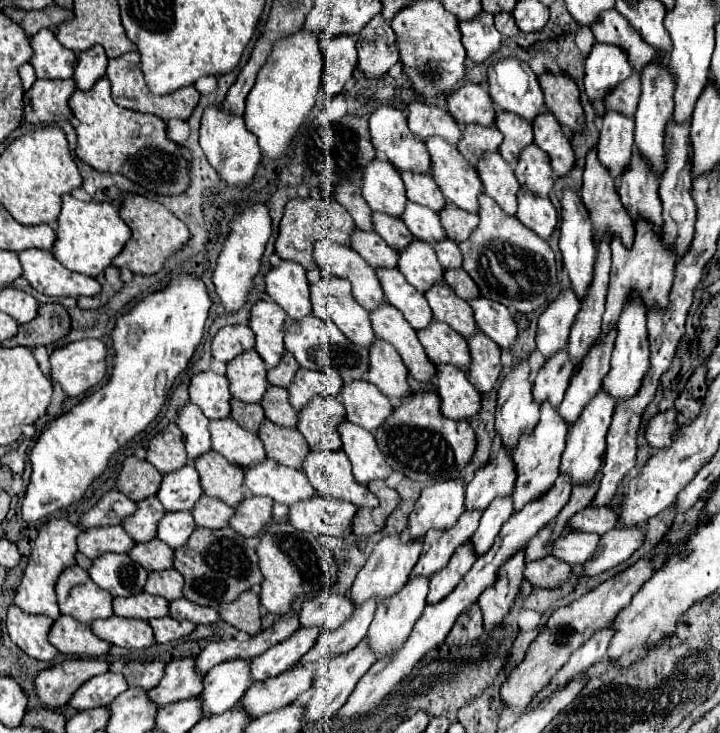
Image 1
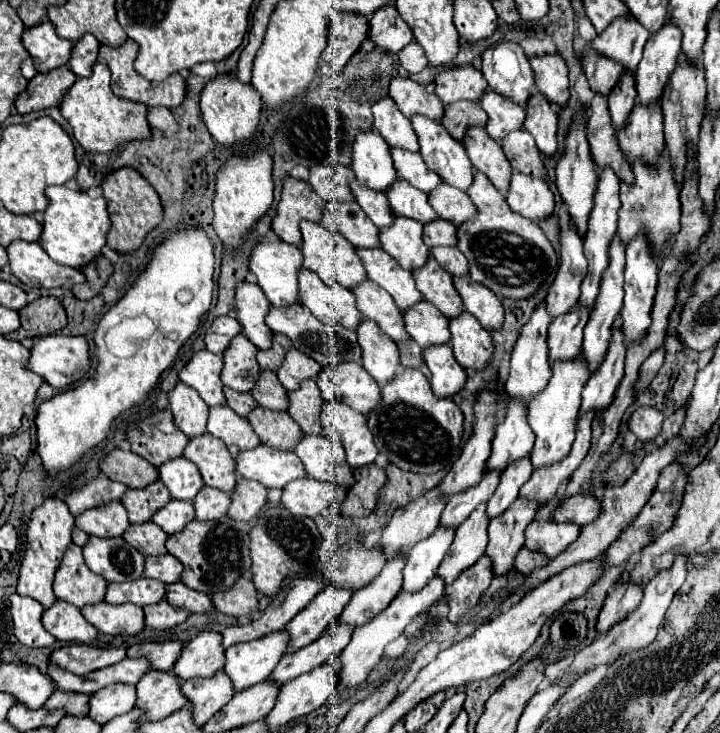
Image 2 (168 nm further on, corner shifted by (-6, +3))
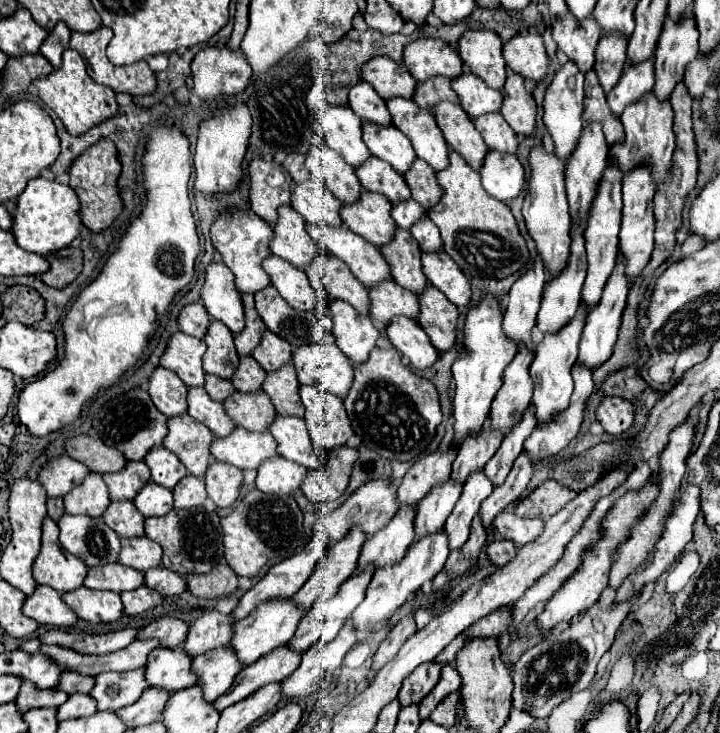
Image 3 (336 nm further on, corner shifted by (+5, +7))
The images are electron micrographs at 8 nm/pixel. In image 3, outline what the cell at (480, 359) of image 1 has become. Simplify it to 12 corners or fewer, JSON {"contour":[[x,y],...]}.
{"contour":[[429,284],[419,298],[417,324],[439,352],[455,342],[457,306]]}

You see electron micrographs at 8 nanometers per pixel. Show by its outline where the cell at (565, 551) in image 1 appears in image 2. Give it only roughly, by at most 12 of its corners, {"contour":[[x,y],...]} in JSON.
{"contour":[[534,520],[526,530],[526,548],[550,558],[580,536],[572,522]]}

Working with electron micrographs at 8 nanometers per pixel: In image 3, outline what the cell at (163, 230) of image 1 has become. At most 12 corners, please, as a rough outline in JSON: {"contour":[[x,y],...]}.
{"contour":[[109,138],[67,170],[81,222],[105,230],[123,208]]}

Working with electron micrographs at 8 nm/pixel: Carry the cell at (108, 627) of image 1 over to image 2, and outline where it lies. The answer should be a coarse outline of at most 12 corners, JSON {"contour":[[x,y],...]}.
{"contour":[[134,604],[84,606],[102,634],[136,636],[144,612]]}

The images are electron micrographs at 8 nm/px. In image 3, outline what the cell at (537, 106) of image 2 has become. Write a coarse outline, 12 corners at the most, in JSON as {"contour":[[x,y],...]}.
{"contour":[[517,74],[503,88],[501,116],[523,136],[535,128],[535,100]]}

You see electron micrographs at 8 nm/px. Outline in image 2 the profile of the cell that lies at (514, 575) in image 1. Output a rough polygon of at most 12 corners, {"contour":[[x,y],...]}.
{"contour":[[516,500],[490,522],[486,554],[508,576],[536,504]]}

